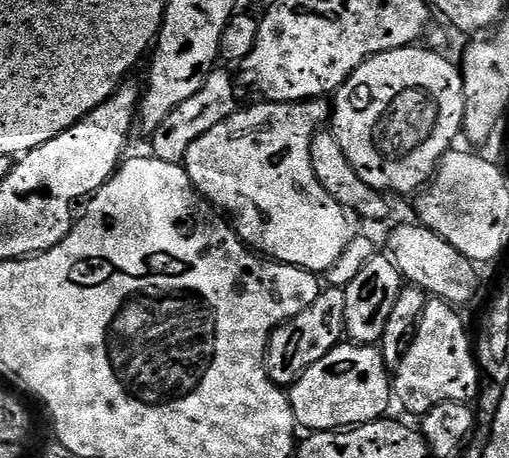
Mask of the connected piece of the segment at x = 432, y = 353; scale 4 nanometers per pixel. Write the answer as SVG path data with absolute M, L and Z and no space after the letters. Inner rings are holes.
M433 299L426 304L425 312L408 342L401 358L401 364L396 366L395 376L391 381L391 393L409 413L424 415L430 413L439 403L448 401L472 402L476 398L479 388L477 365L473 362L473 353L469 350L469 337L465 334L465 325L456 308L449 302Z

